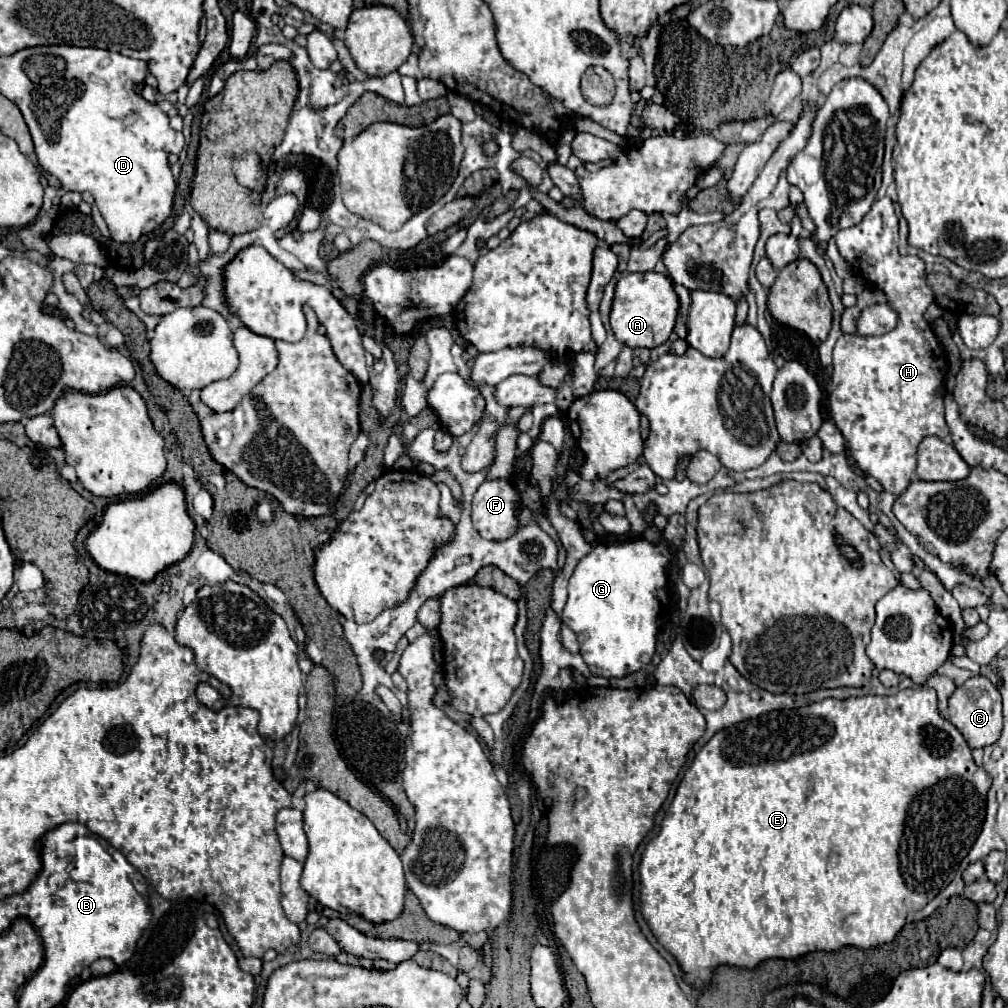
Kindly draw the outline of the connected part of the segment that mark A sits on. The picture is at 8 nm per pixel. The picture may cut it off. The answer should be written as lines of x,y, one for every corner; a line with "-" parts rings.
626,274
616,284
616,294
610,310
610,326
616,340
628,348
654,348
664,344
672,330
678,314
678,296
672,288
672,280
658,274

